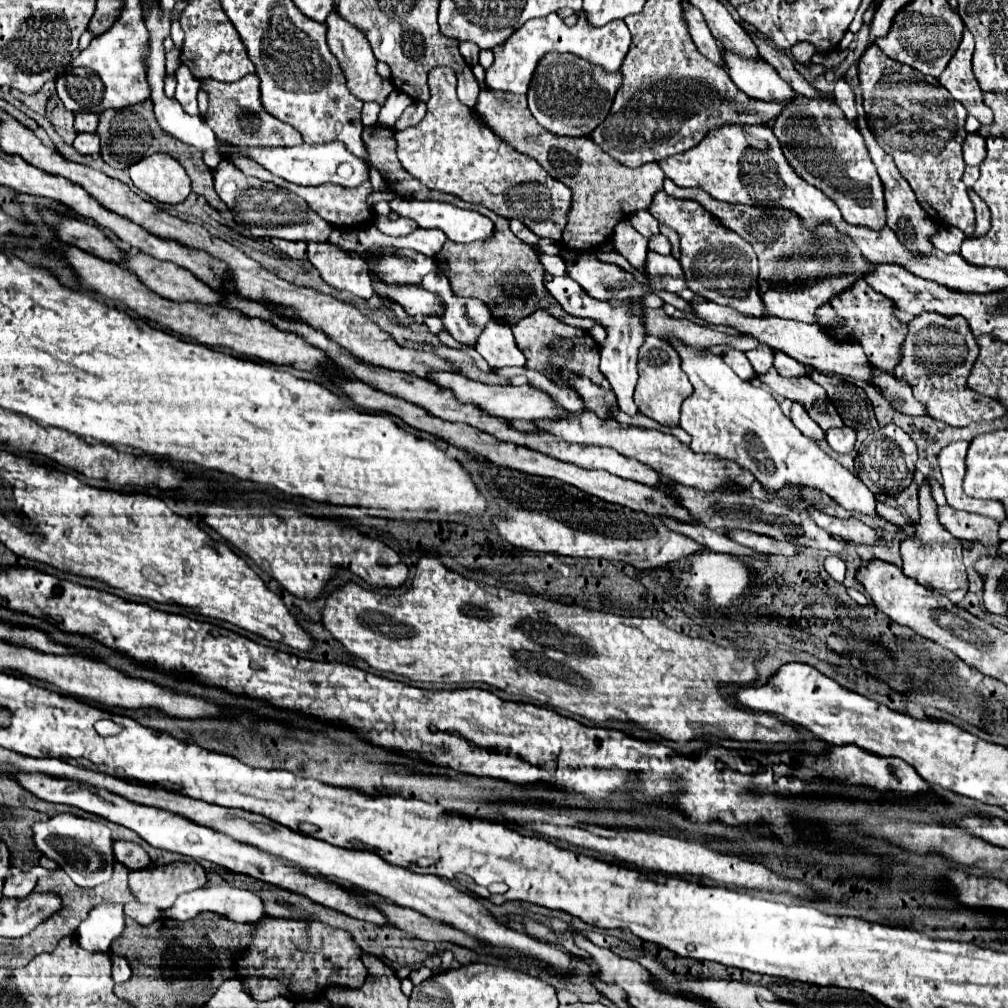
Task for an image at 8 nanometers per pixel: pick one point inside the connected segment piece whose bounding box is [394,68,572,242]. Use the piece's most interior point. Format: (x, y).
(451, 150)

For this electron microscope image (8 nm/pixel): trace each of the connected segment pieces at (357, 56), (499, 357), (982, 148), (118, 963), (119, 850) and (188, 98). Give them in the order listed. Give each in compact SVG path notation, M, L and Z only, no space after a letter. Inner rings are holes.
M332 12L326 20L326 26L328 26L328 48L332 50L332 54L336 56L344 76L346 76L346 86L348 90L360 98L362 102L378 102L380 106L386 104L386 98L392 90L392 82L388 78L382 78L378 72L376 72L376 58L372 54L372 48L368 46L368 40L356 30L352 28L348 22L344 22L336 12Z
M488 322L476 342L476 352L492 366L524 366L526 358L518 350L512 330L502 322Z
M968 134L962 150L964 150L964 162L968 166L980 166L980 162L986 158L986 144L980 134Z
M110 952L110 956L112 956L112 978L114 978L114 982L116 984L128 982L130 976L132 976L132 970L128 966L128 960L122 958L122 956L116 956L112 952Z
M116 842L114 854L116 854L116 860L124 864L128 870L144 870L150 866L150 858L144 852L144 848L134 842Z
M180 66L176 72L178 88L176 88L176 100L182 104L184 110L198 110L196 106L196 94L200 88L200 80L196 80L186 66Z

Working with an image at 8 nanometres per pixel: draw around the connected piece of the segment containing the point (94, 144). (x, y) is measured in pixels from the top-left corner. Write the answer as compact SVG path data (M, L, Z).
M76 132L74 148L76 148L80 154L94 154L94 152L100 152L98 136L96 136L96 134L88 134L88 132Z

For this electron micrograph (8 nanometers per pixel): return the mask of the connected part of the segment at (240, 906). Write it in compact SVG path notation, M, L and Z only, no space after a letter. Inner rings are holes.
M224 884L224 886L208 886L208 888L198 888L198 890L180 894L172 908L164 910L163 915L173 920L190 920L200 912L216 912L216 914L224 916L226 920L252 924L252 922L258 922L258 918L264 916L264 904L262 904L260 896L252 890L248 890L248 888Z

